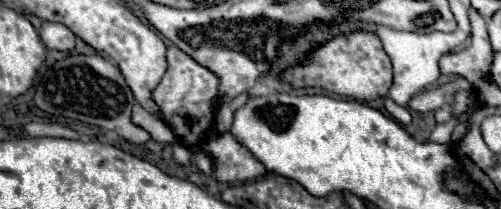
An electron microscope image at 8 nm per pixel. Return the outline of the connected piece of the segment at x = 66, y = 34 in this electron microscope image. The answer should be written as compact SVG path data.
M50 21L42 23L40 39L44 41L48 49L56 49L56 51L72 51L74 41L76 41L74 33L68 27L60 23L50 23Z

